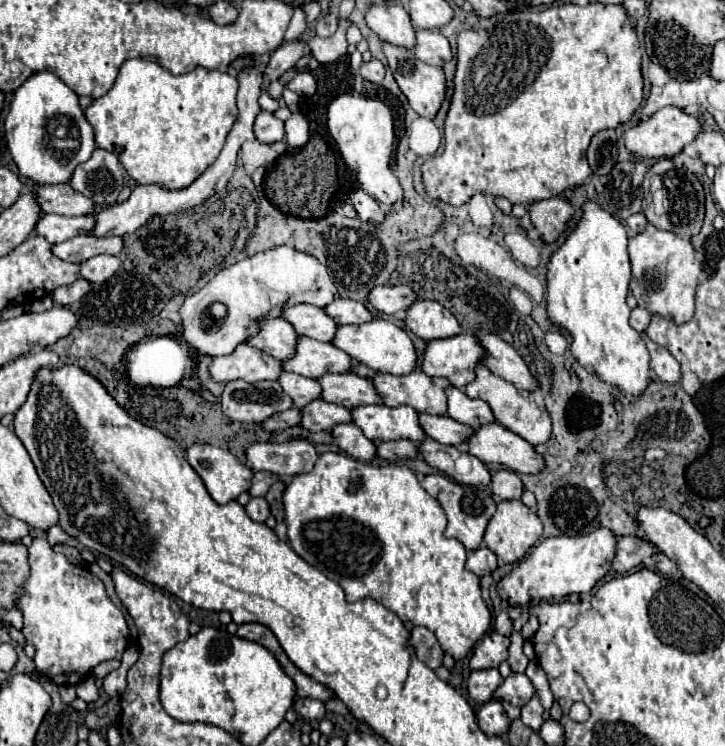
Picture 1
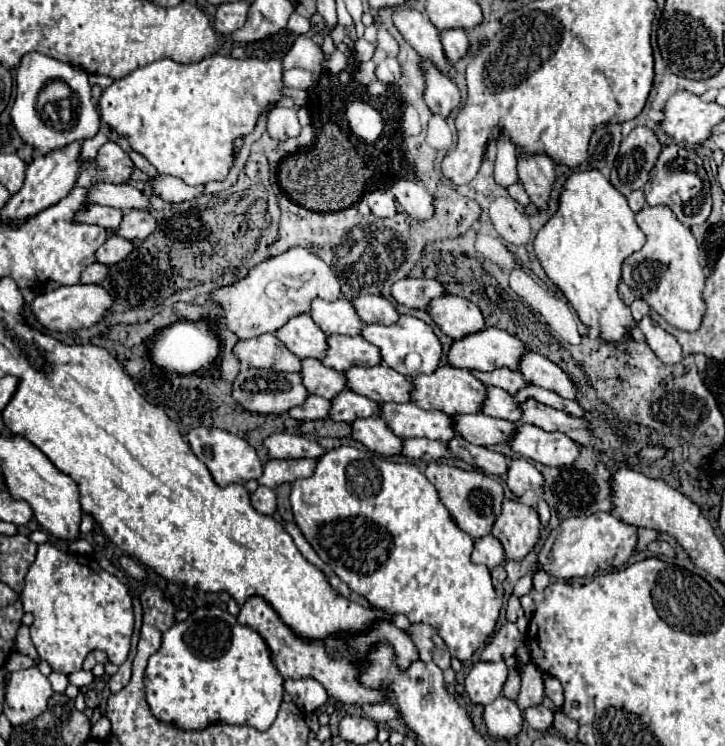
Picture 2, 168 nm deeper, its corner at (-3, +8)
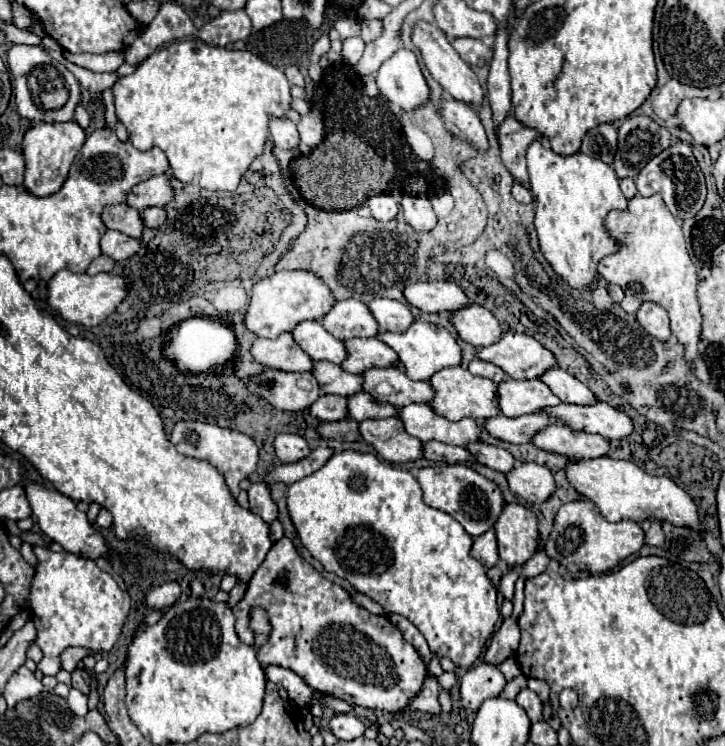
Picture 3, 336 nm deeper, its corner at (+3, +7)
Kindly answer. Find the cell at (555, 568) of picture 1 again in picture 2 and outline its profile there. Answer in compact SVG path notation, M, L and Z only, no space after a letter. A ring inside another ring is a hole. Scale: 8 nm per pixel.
M598 513L586 519L566 519L550 531L542 549L538 551L538 569L556 579L592 577L598 571L608 571L626 563L636 547L636 527L622 523L612 513Z

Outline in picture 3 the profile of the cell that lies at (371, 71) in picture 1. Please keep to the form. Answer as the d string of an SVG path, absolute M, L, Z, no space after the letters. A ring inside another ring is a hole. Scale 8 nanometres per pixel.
M398 48L378 70L380 94L402 110L416 110L430 100L430 86L420 70L414 50Z

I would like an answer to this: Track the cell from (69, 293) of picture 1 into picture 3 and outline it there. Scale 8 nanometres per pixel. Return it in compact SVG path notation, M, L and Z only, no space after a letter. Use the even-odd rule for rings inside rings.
M100 254L92 264L90 264L90 268L86 270L88 274L100 274L100 272L112 272L112 266L114 266L114 260L110 258L110 256L106 256L106 254Z

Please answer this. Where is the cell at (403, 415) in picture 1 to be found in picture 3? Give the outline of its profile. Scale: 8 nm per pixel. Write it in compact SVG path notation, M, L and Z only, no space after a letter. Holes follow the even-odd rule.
M410 404L400 408L400 418L410 436L430 442L440 440L446 444L468 446L480 438L480 424L474 418L462 418L452 422L440 414L436 414L430 404Z

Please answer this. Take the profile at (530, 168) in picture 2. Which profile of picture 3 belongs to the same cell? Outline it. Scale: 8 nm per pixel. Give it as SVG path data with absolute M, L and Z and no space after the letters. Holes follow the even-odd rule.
M512 112L504 118L504 122L498 126L498 140L502 148L502 160L504 166L520 180L524 186L528 186L528 172L526 172L526 148L532 140L540 138L540 132L534 128L528 128L520 124Z

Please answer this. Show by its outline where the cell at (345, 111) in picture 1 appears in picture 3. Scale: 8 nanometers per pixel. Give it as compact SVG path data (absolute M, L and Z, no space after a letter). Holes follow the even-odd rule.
M404 196L402 210L406 222L418 232L428 232L436 226L436 214L432 210L430 198L426 196Z

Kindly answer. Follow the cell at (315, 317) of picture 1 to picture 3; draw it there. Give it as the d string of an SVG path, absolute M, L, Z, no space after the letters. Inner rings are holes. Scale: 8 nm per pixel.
M342 300L332 306L328 316L322 320L324 328L340 340L350 340L356 336L376 336L378 322L370 308L360 300Z

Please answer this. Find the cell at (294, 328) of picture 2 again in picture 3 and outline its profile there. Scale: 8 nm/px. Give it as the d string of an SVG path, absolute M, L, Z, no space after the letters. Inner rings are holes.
M316 320L298 324L292 334L294 334L294 340L304 348L304 352L308 352L314 360L328 360L334 364L342 364L348 356L344 342L334 338Z

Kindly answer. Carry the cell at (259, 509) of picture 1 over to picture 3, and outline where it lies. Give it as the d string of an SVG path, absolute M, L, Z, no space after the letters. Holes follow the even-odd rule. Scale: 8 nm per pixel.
M256 482L248 490L248 500L250 500L250 512L260 516L266 524L272 524L278 516L278 506L270 498L270 490L266 484Z

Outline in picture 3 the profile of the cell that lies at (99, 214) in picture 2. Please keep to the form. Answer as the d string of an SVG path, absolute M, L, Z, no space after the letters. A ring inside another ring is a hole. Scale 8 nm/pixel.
M116 204L116 206L104 208L102 220L104 220L106 228L124 232L132 238L140 238L142 230L144 230L144 220L142 220L140 210L128 206L128 204Z

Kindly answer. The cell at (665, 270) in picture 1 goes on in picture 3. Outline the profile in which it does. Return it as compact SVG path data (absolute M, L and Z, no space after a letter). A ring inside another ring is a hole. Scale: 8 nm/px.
M660 194L640 196L628 200L626 210L610 210L604 218L608 234L618 242L618 250L604 256L598 262L598 274L608 282L624 290L624 294L634 294L638 300L656 300L670 318L670 328L674 338L684 346L686 364L696 370L700 362L698 342L700 342L700 308L696 300L696 266L692 264L680 222L670 214Z

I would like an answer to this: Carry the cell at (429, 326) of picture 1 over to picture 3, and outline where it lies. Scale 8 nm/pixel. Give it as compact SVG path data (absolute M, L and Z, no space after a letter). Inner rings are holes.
M472 304L452 314L452 324L456 326L462 340L470 342L476 348L490 346L500 340L502 328L498 318L484 306Z

